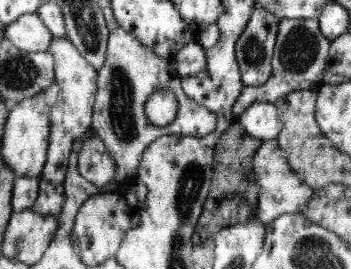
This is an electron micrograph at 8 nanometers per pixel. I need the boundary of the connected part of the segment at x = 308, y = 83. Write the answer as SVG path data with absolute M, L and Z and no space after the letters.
M284 19L279 21L272 58L272 74L262 86L246 86L232 107L237 119L254 102L275 102L298 90L316 90L323 84L324 69L329 57L331 40L320 32L318 19Z

